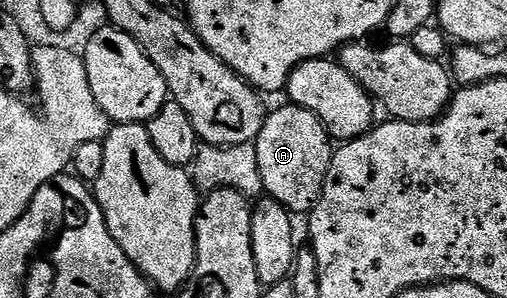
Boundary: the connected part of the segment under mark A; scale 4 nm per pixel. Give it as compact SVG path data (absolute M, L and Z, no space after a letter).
M283 104L269 113L255 140L258 152L258 172L262 176L264 194L282 204L293 216L307 215L318 204L326 184L326 172L334 153L334 142L328 129L301 106Z

